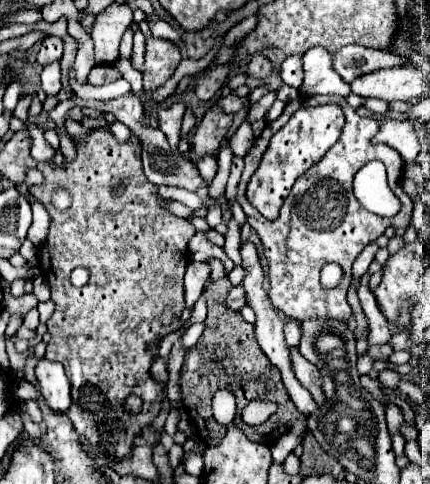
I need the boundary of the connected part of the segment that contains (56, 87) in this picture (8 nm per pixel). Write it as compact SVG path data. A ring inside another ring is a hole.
M59 61L43 67L41 87L45 89L47 95L57 95L61 91L61 63Z

